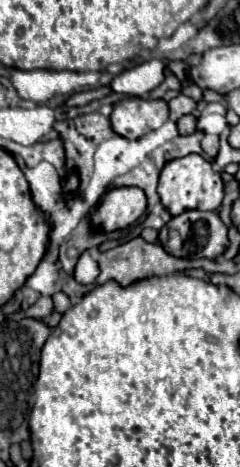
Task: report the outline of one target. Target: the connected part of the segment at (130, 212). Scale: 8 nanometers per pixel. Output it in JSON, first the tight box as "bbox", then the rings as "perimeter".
{"bbox":[92,188,146,232],"perimeter":[[[120,188],[120,190],[110,190],[102,198],[102,204],[94,210],[92,220],[102,230],[110,232],[126,228],[128,224],[136,222],[144,210],[146,210],[146,198],[142,190]]]}

